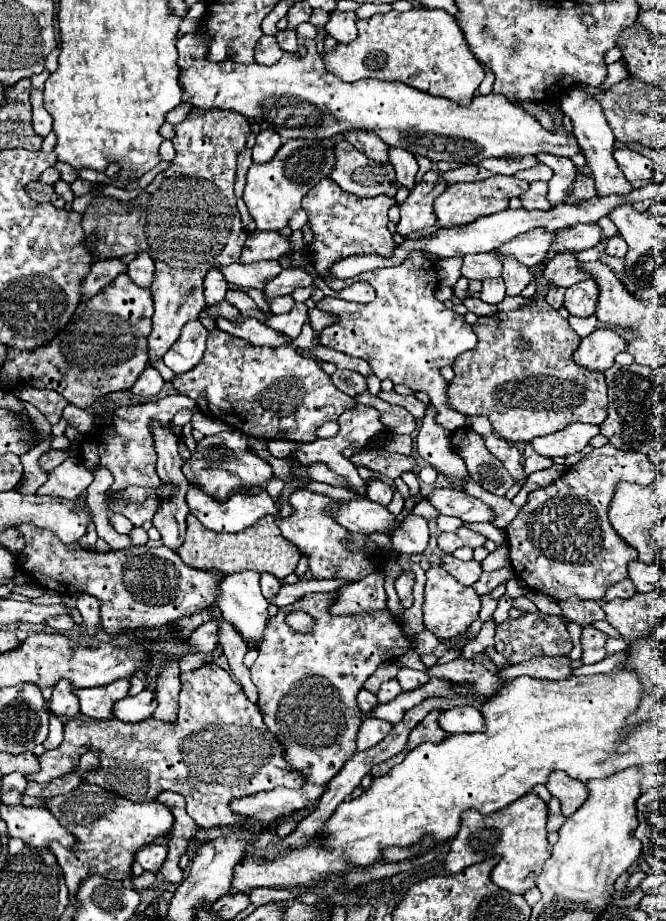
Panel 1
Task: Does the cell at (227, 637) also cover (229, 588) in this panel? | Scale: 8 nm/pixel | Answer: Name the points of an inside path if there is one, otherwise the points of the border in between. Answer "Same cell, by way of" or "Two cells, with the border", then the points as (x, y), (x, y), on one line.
Two cells, with the border (216, 603), (221, 608), (223, 617), (229, 620), (230, 624), (234, 625), (234, 628), (238, 629), (238, 632), (240, 632), (247, 643)

